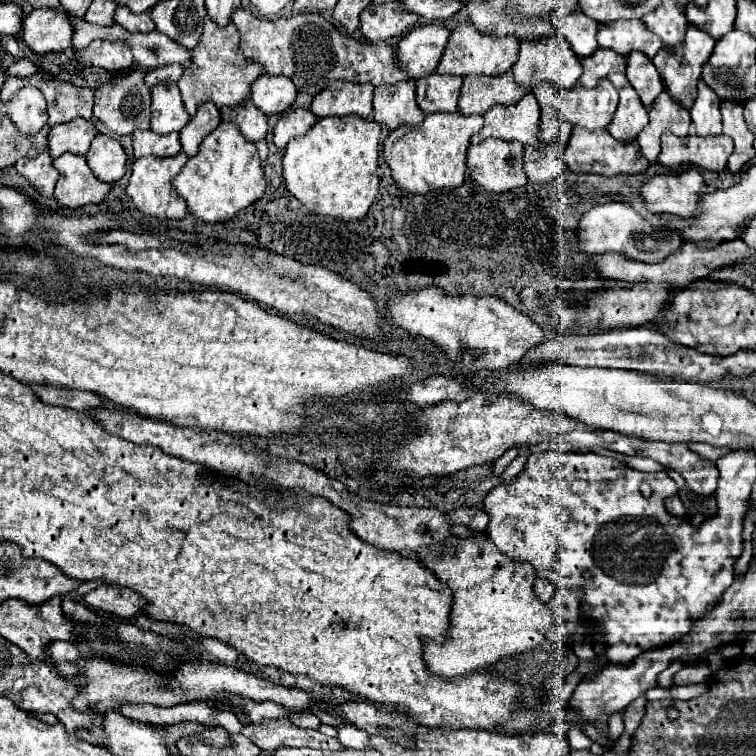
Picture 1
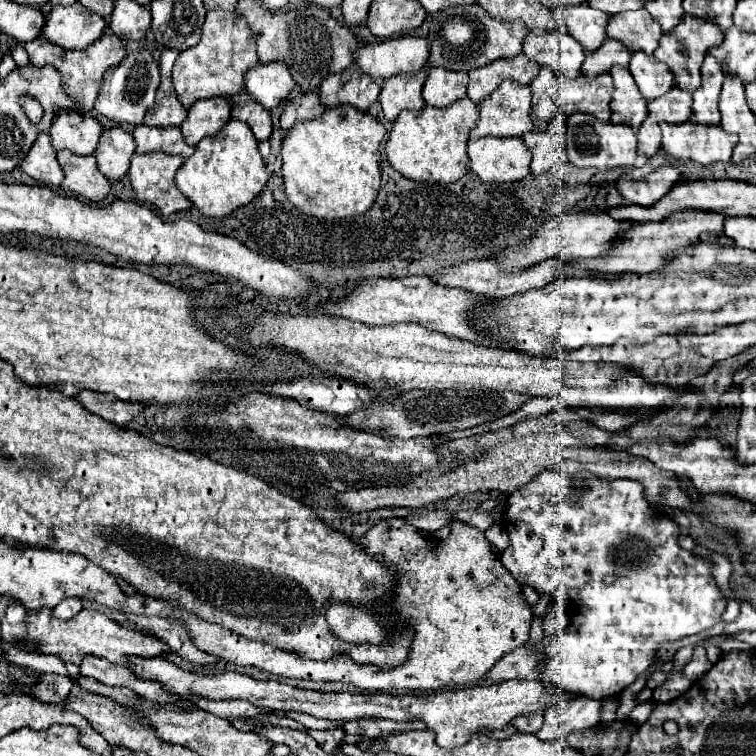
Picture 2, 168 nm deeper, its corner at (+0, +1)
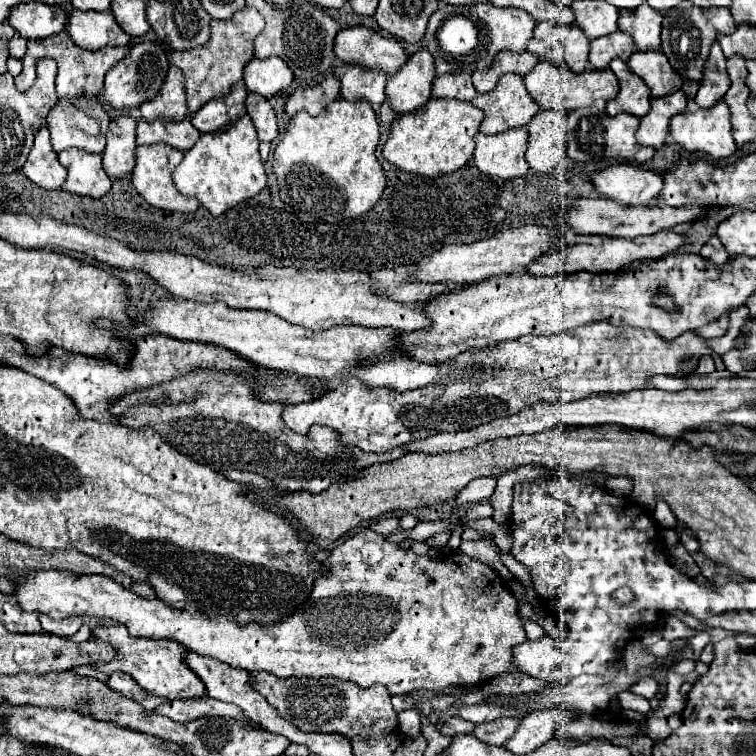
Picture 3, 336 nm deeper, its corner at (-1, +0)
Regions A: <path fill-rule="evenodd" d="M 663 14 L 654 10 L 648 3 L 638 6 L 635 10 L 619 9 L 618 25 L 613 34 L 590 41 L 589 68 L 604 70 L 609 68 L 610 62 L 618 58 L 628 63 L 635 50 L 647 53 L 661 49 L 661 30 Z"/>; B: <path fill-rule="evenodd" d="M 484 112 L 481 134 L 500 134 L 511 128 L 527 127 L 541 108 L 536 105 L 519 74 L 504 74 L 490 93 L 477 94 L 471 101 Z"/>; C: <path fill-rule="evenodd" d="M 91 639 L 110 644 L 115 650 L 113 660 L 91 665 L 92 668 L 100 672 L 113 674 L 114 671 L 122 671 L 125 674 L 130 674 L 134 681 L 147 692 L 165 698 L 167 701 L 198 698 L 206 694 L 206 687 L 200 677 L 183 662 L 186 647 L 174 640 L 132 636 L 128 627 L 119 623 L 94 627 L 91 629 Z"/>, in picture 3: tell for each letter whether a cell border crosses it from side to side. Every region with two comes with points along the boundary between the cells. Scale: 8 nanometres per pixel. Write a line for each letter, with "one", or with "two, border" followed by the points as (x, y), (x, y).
A: two, border (616, 30), (624, 32), (631, 39), (636, 49)
B: one
C: one

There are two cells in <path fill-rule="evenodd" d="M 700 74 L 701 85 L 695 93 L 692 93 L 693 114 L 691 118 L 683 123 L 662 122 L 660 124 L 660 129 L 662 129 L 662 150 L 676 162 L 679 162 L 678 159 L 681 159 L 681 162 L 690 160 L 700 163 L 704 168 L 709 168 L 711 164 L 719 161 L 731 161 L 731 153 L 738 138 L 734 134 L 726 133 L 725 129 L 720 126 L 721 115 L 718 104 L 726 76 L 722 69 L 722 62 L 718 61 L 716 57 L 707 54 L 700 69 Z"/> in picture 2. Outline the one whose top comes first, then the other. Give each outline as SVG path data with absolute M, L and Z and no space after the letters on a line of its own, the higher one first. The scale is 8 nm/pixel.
M707 54L700 69L701 85L692 93L692 116L698 124L706 126L720 126L721 115L719 111L719 100L725 78L722 62L716 57Z
M691 116L683 123L671 124L662 122L660 129L662 129L662 150L666 152L666 155L673 158L676 162L679 162L678 159L681 159L681 162L690 160L698 164L700 163L704 168L709 168L711 164L719 161L731 161L731 153L738 140L737 136L726 133L721 126L710 127L698 124L694 120L694 116Z

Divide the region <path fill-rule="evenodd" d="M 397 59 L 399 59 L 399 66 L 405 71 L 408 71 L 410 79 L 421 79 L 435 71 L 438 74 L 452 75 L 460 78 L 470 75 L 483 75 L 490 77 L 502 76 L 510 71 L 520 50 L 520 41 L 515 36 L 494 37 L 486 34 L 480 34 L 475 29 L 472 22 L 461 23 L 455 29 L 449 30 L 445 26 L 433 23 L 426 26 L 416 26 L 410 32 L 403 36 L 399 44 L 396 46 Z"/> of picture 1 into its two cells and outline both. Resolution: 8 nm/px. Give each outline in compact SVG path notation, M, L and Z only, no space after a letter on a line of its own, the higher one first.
M433 23L426 26L416 26L410 32L403 36L399 44L397 44L397 59L399 59L399 66L405 71L408 71L410 79L421 79L429 74L434 73L437 65L443 56L447 41L449 41L452 30L440 24Z
M472 22L461 23L451 32L443 56L437 65L438 74L452 75L460 78L470 75L490 77L502 76L510 71L520 50L520 41L515 36L494 37L480 34Z

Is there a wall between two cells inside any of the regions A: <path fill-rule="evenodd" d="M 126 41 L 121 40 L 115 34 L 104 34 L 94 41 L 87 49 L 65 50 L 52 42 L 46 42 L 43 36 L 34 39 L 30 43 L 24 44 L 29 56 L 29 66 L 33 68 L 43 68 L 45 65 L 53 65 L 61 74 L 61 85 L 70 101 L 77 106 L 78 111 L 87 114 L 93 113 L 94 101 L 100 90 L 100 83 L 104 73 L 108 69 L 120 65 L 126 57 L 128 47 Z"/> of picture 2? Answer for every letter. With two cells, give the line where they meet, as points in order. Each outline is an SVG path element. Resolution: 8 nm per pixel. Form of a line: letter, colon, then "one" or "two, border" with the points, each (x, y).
A: one

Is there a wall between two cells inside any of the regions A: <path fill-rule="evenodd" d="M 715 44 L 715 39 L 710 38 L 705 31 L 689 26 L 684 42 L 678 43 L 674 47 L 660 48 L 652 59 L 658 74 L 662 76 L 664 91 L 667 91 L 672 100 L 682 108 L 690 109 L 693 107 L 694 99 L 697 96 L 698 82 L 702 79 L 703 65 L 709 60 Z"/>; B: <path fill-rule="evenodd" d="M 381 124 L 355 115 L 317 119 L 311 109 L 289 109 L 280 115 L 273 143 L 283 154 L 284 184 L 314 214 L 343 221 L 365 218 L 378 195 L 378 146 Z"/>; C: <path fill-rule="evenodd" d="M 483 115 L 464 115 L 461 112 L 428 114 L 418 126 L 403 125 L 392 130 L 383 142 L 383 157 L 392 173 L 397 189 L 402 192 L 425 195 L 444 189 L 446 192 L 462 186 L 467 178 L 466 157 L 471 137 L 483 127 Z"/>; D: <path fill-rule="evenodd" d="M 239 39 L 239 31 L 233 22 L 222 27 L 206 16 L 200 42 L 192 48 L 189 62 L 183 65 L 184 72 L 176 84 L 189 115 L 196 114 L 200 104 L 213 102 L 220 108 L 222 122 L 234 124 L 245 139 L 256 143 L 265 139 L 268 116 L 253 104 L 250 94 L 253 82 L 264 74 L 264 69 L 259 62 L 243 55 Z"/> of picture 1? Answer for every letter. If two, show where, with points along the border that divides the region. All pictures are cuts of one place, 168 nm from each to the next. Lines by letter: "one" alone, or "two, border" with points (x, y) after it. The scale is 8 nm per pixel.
A: one
B: two, border (318, 119), (305, 133), (291, 139), (286, 144), (283, 153)
C: one
D: two, border (250, 97), (243, 99), (236, 105), (228, 105), (220, 109)

